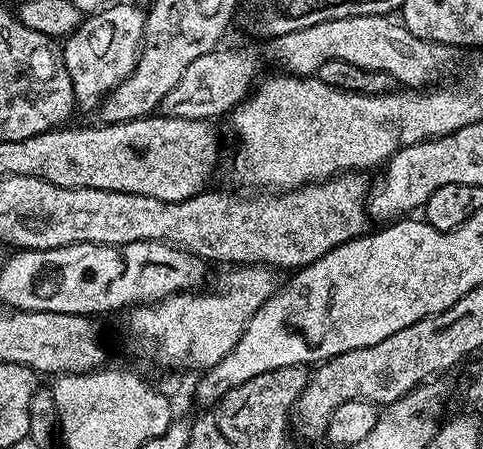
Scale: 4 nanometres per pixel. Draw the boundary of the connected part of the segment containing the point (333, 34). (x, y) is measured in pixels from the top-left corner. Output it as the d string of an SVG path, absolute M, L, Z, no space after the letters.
M349 16L348 18L336 18L328 22L320 22L316 26L308 26L304 30L296 30L292 34L273 37L270 52L283 64L287 73L296 76L312 76L317 73L320 66L329 60L343 60L352 62L352 66L360 66L369 72L383 72L392 74L399 85L410 90L422 90L433 85L437 76L442 76L454 64L455 49L448 44L428 42L424 38L416 38L397 19L390 16Z

